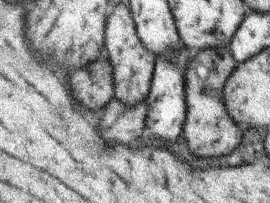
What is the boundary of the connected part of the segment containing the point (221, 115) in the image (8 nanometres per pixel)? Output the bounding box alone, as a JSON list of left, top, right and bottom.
[183,46,244,156]

